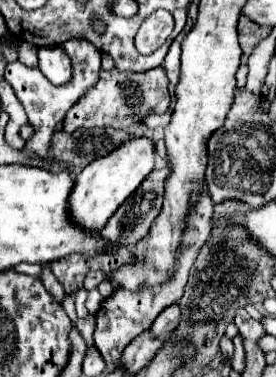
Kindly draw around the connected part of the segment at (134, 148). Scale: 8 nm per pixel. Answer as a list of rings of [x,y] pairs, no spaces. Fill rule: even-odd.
[[[128,138],[110,154],[96,158],[86,166],[74,184],[74,192],[70,194],[70,214],[74,214],[74,222],[82,222],[90,226],[90,230],[102,230],[106,220],[116,212],[116,208],[142,184],[142,180],[154,170],[156,146],[150,138]]]

